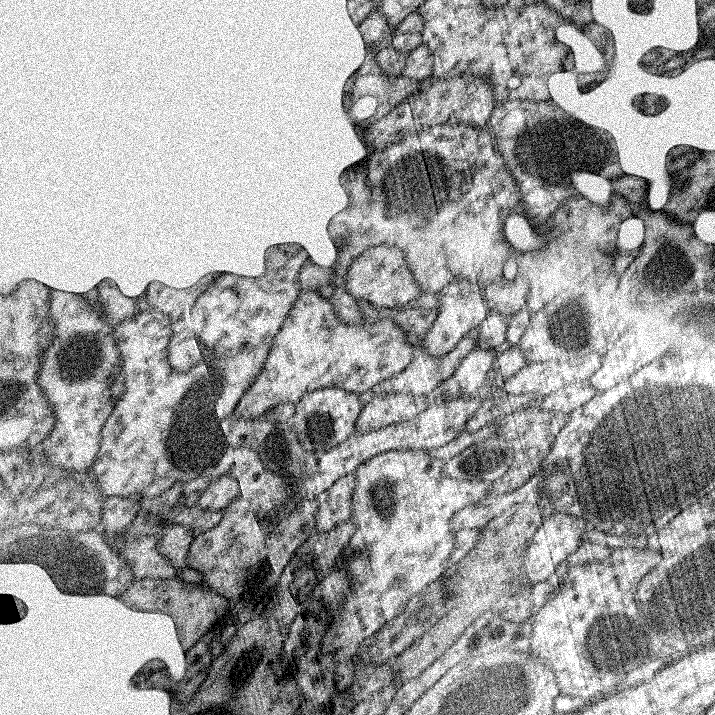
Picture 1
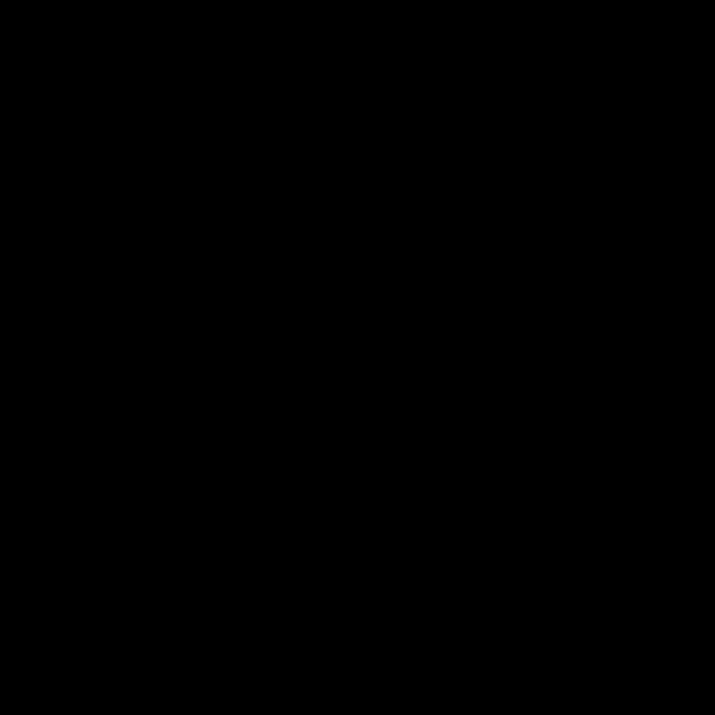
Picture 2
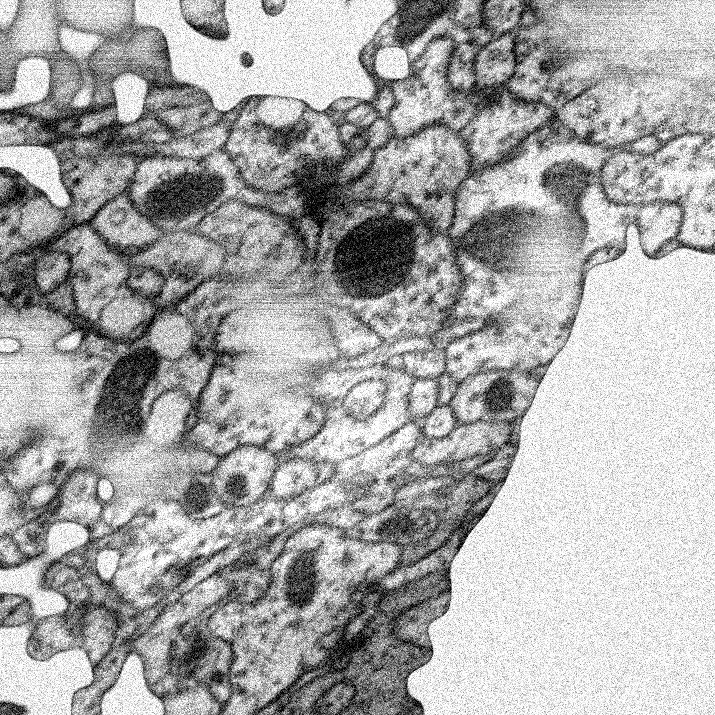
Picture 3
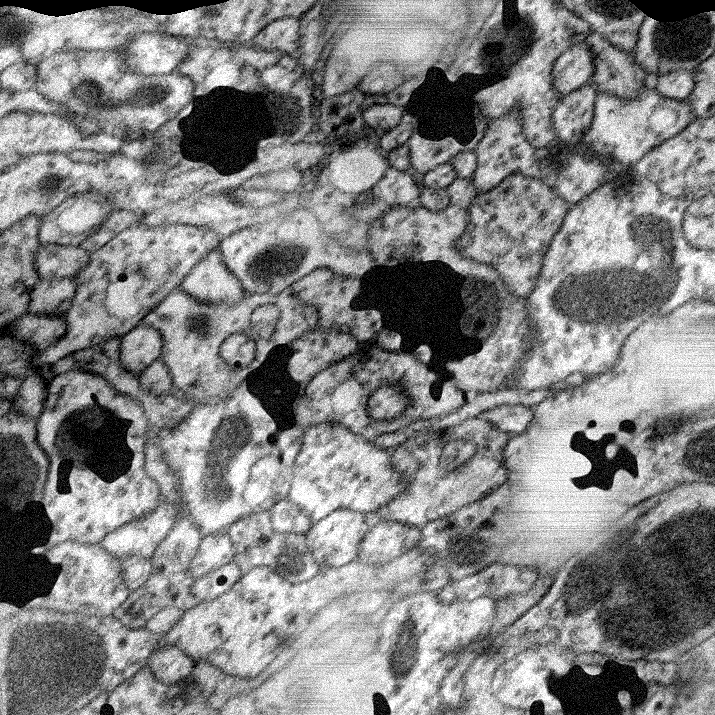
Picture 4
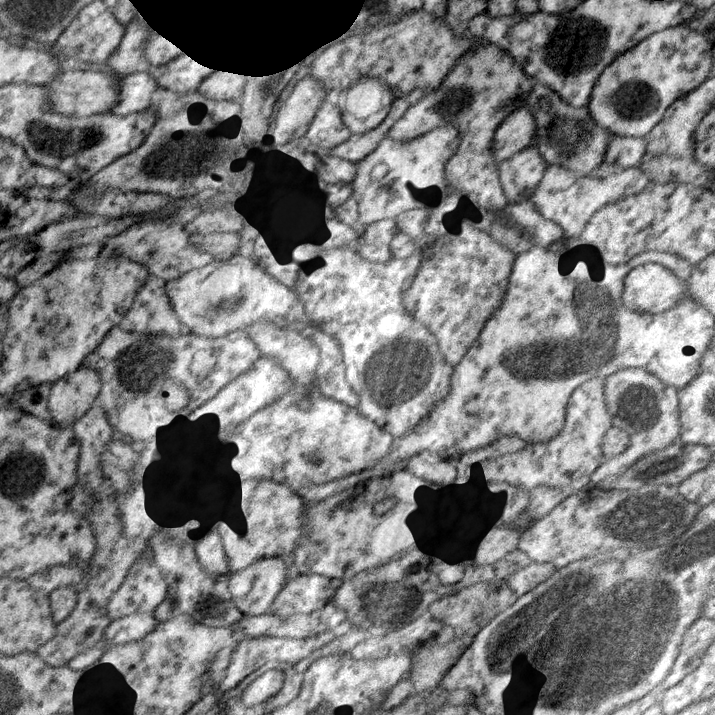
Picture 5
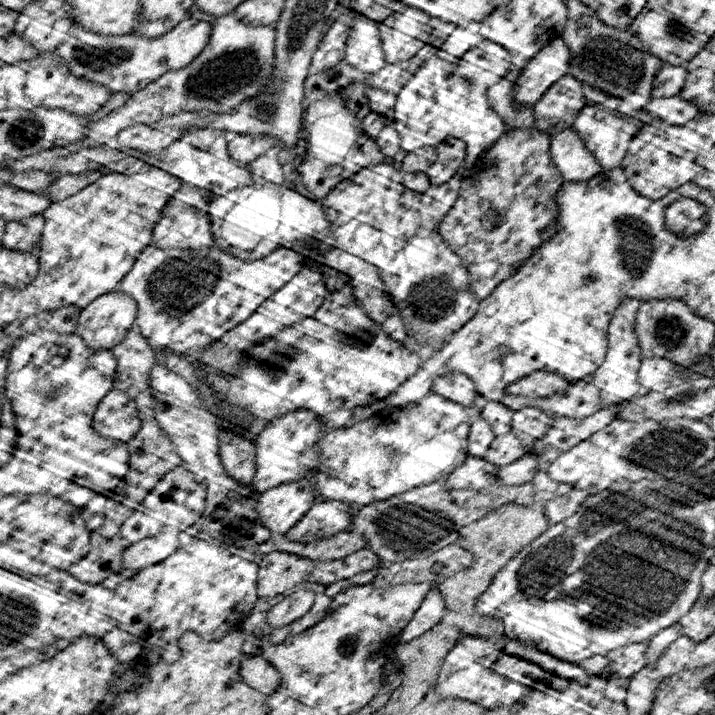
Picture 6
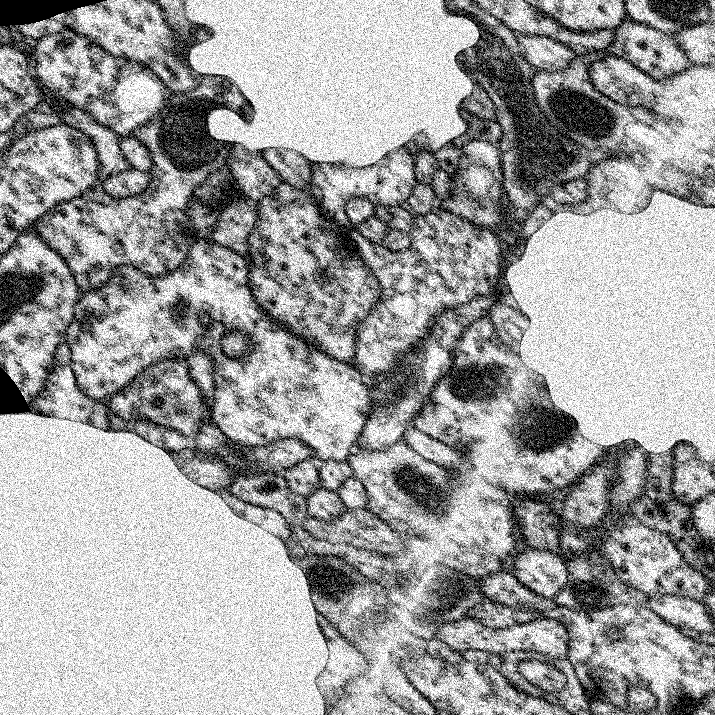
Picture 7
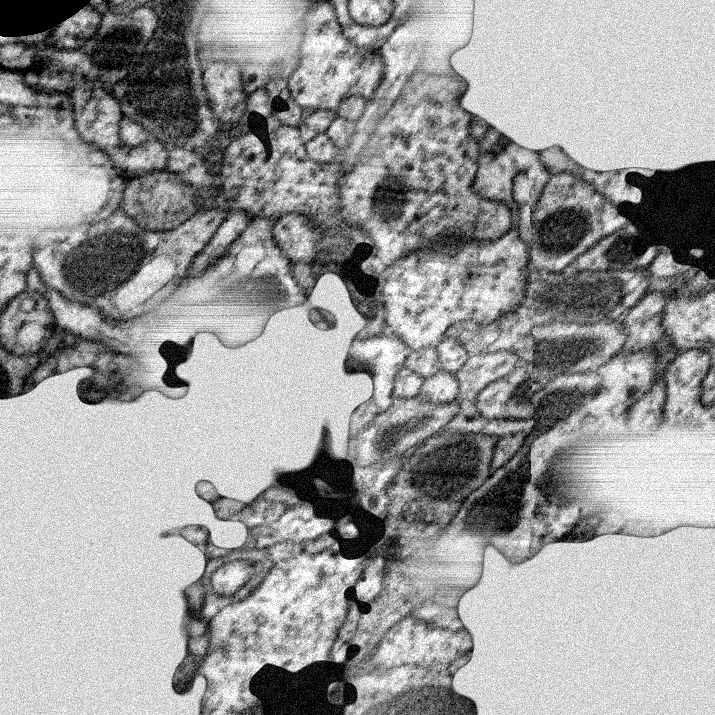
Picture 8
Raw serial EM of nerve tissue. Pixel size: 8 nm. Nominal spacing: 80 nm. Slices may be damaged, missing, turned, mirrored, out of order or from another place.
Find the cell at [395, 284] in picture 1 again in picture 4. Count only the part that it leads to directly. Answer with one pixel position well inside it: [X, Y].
[388, 402]

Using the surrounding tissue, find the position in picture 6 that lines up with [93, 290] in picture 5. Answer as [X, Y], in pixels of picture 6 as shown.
[131, 210]

